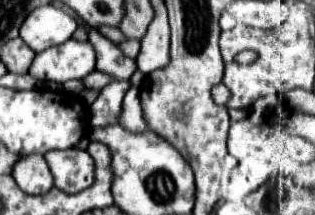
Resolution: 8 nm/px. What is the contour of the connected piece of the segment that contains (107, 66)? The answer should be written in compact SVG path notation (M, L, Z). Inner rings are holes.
M90 29L88 33L90 43L94 43L96 47L96 69L110 75L112 81L128 81L132 77L132 73L136 71L136 63L132 59L126 59L118 47L114 47L114 43L106 37L102 37L96 29Z

